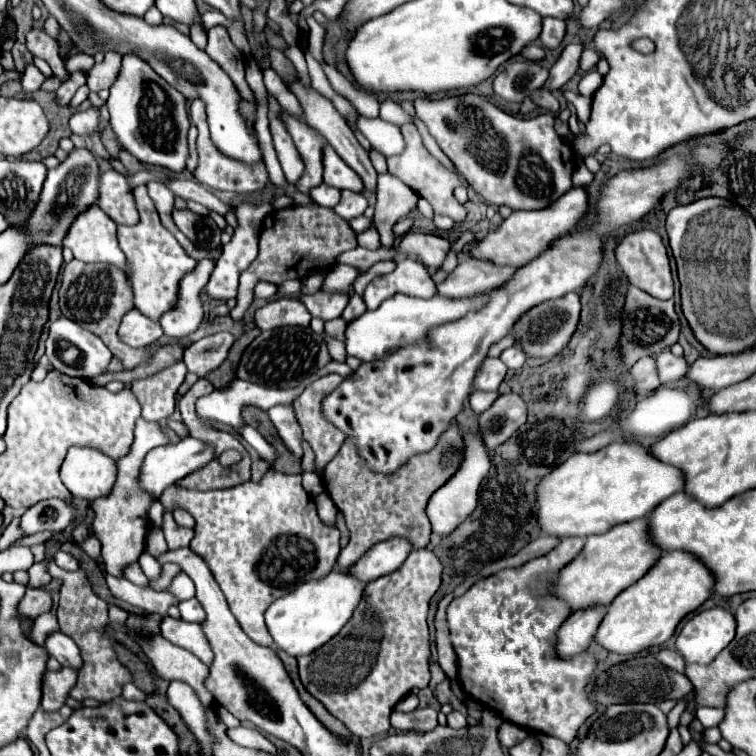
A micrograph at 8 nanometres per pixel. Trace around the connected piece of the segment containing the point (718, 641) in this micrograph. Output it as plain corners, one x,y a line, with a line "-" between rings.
710,608
694,614
676,638
676,650
686,664
710,664
734,638
736,620
722,608

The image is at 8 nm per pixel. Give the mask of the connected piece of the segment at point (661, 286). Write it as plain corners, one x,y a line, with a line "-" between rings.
638,230
634,234
628,234
620,242
616,258
618,258
618,264
622,266
626,278
630,280
630,284
634,284
636,288
642,288
644,292
648,292
654,298
660,298
660,300
672,298
674,282
672,282
672,274
670,274
668,252
666,252
666,246
662,244
662,238
654,230

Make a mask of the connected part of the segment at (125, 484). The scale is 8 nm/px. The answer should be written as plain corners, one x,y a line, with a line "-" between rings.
140,418
134,428
134,444
132,444
130,454
118,460
118,480
114,484
114,490
108,496
92,502
92,510
96,514
94,516
94,534
102,544
106,572
110,572
114,576
122,576
124,566
136,562
144,550
146,528
150,528
148,510
156,498
146,496
146,492
142,492
142,488
138,488
138,468
142,466
142,460
146,458
146,454
152,448
164,446
168,442
170,442
170,438
166,436
166,432
160,424
150,424
148,420

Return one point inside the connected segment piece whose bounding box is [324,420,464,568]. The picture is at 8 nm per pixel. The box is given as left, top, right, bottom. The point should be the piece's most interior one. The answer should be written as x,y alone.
376,508

